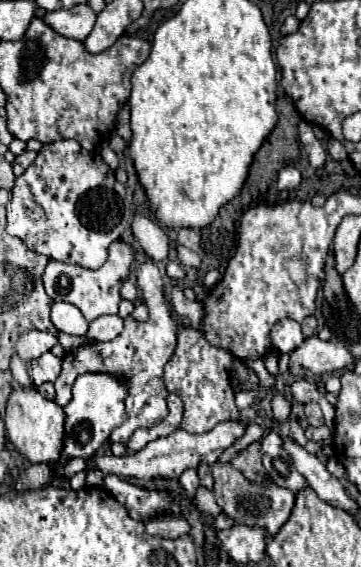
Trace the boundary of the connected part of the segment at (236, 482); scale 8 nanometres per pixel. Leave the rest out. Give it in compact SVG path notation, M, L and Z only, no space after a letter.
M222 462L212 464L212 476L214 476L216 502L222 508L222 514L232 518L236 524L258 526L266 532L266 538L272 538L282 528L282 524L288 520L296 494L286 488L276 486L270 478L264 476L262 482L252 482L232 464L222 464Z

